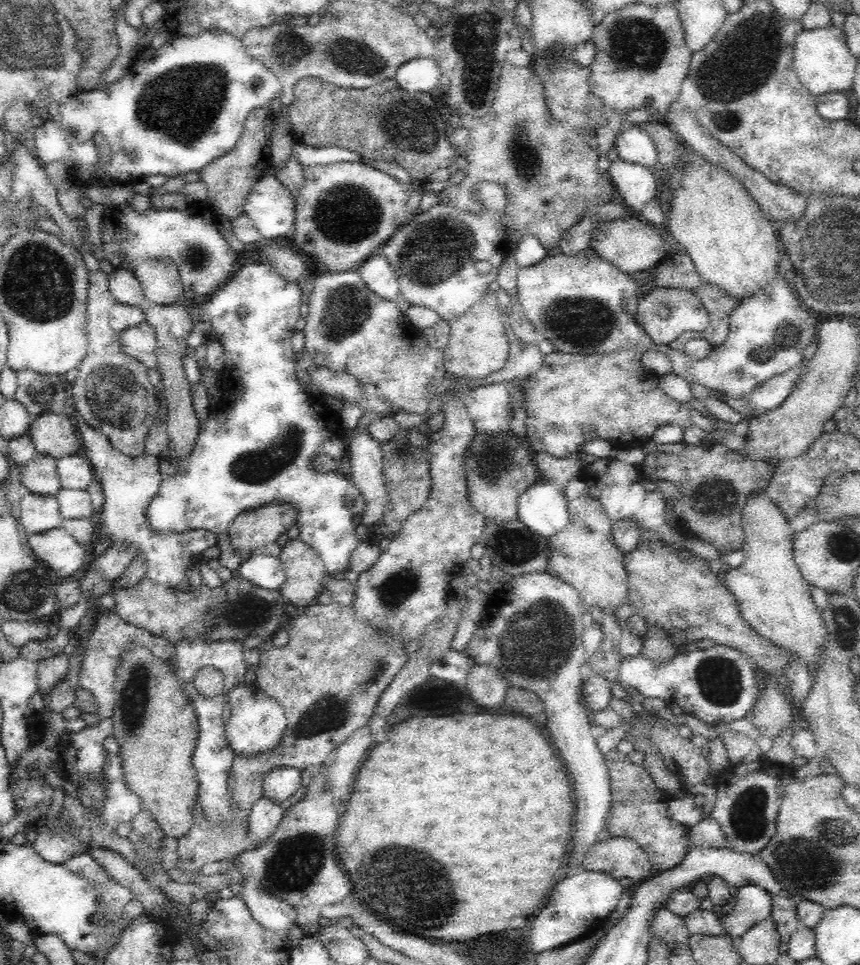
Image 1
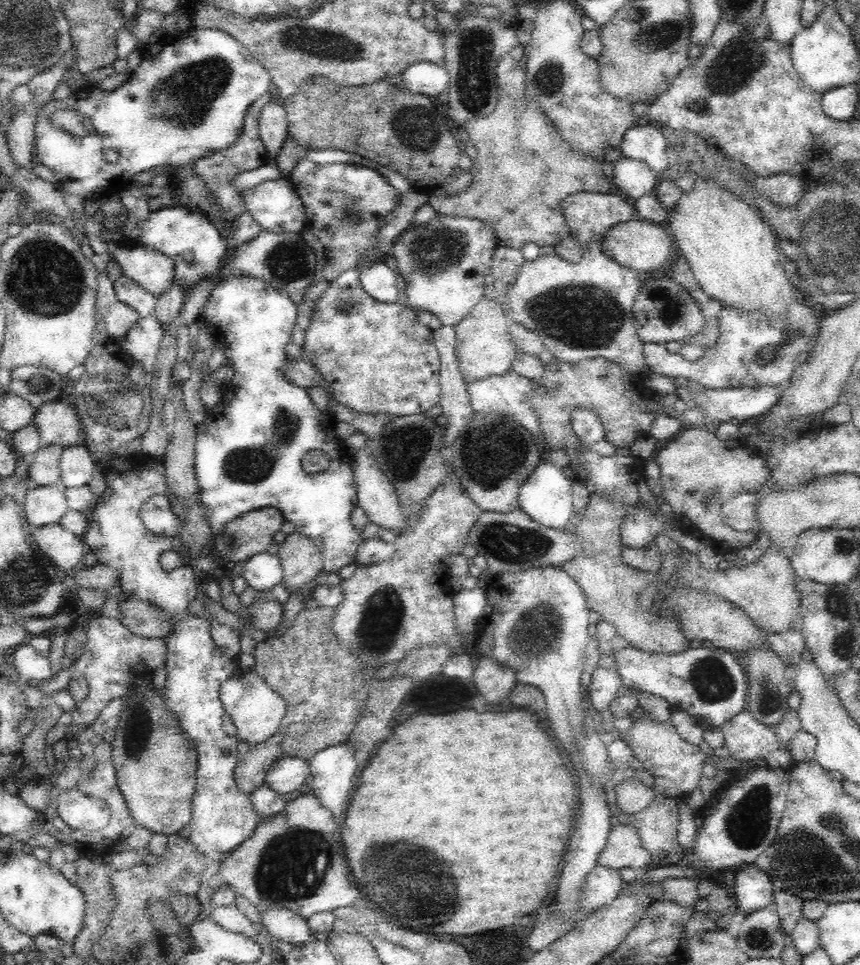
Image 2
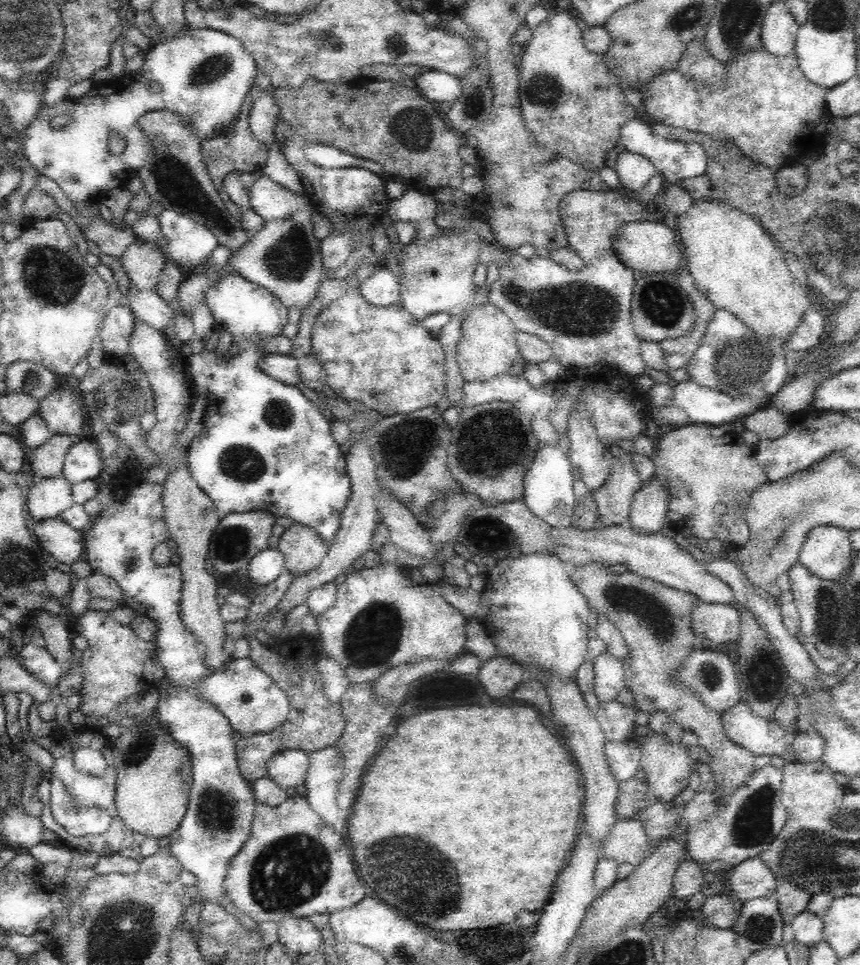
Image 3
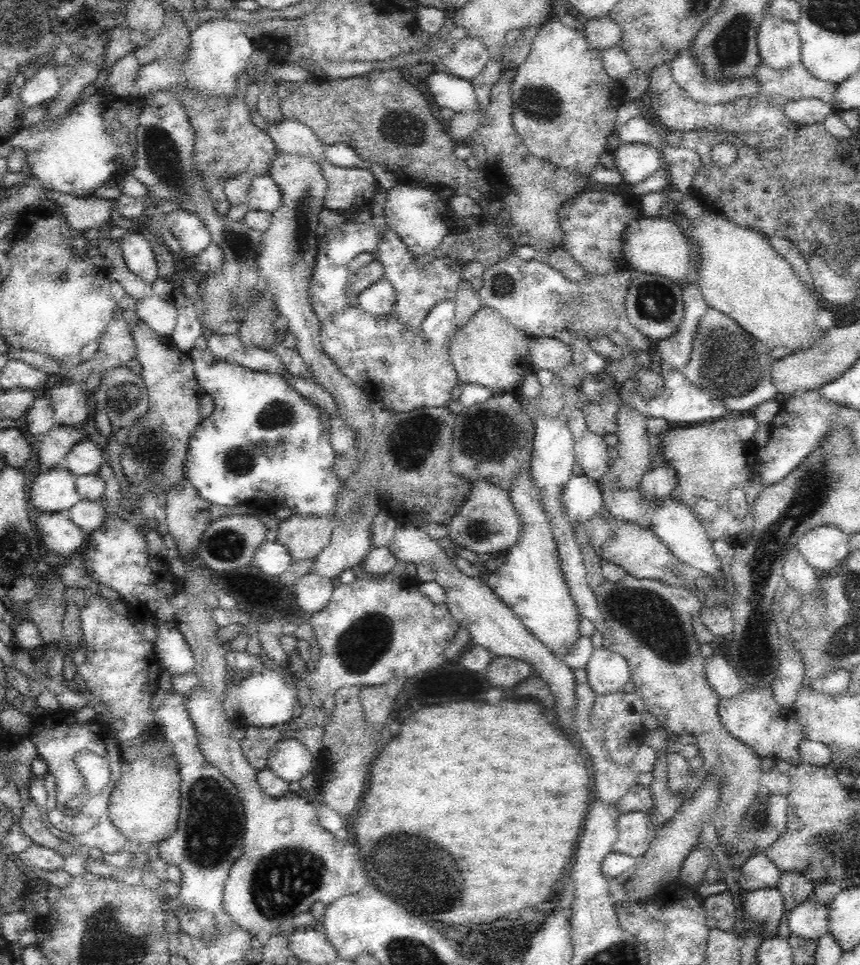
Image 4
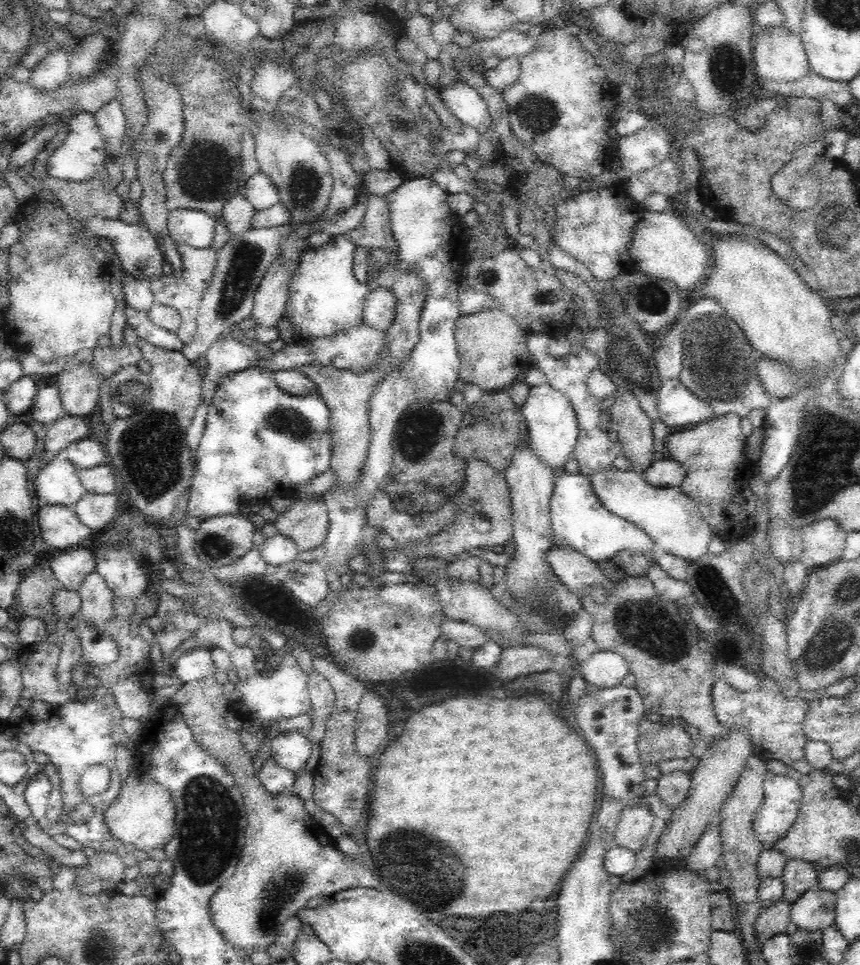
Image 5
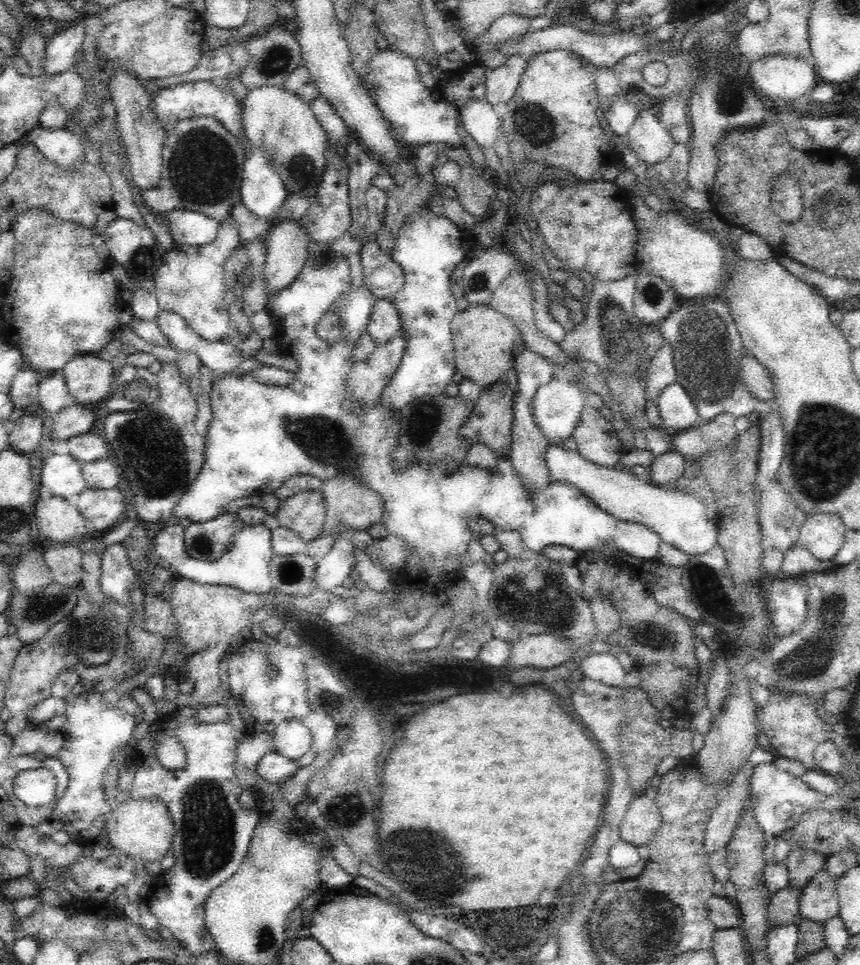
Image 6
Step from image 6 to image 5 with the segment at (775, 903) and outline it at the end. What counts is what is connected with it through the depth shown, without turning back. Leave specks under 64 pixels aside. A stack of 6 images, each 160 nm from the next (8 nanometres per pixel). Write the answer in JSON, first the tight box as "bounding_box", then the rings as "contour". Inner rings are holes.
{"bounding_box":[754,898,797,946],"contour":[[[782,898],[768,905],[767,909],[758,915],[754,922],[754,933],[756,943],[761,946],[766,939],[778,933],[786,933],[792,936],[797,928],[792,924],[791,904]]]}

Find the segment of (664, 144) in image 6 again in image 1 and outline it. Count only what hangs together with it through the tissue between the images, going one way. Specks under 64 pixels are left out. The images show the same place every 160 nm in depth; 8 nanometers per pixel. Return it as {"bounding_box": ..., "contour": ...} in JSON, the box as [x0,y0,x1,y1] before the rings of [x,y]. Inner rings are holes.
{"bounding_box":[608,158,656,213],"contour":[[[619,158],[611,162],[608,176],[626,206],[630,206],[638,213],[656,198],[655,174],[645,166]]]}

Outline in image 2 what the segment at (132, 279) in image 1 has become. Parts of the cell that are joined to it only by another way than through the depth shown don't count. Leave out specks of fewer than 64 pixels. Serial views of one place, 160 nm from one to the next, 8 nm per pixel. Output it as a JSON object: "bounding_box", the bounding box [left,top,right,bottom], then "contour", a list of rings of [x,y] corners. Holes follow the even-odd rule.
{"bounding_box":[113,276,157,318],"contour":[[[120,276],[113,282],[113,285],[119,302],[134,308],[134,311],[141,318],[147,318],[155,314],[157,298],[150,295],[150,292],[146,289],[138,286],[137,283],[134,283],[134,280],[126,276]]]}

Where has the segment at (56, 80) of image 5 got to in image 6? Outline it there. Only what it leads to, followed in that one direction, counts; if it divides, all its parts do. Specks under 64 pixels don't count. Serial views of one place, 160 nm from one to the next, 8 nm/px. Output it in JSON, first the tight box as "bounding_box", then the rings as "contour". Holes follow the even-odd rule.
{"bounding_box":[41,16,86,73],"contour":[[[82,16],[71,22],[66,30],[48,37],[41,72],[59,73],[75,69],[78,63],[74,58],[76,52],[81,50],[85,37],[86,21]]]}

